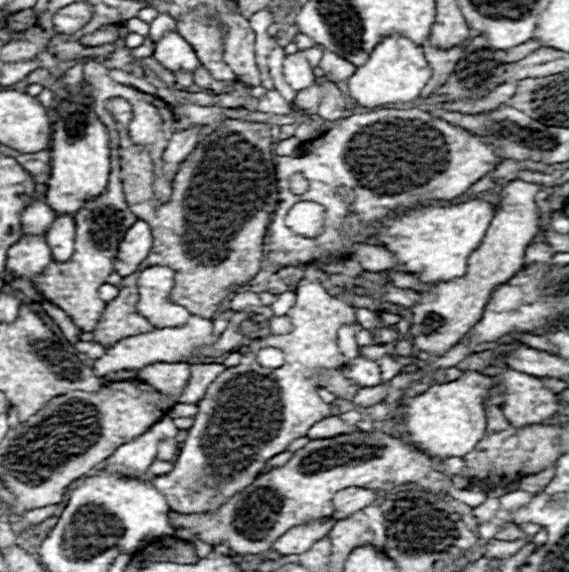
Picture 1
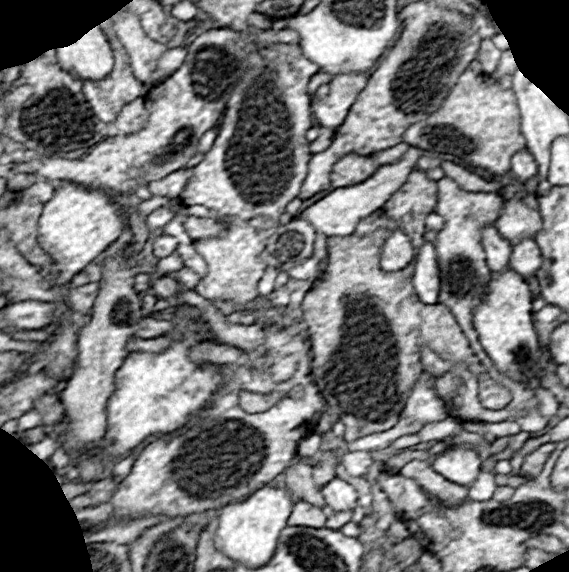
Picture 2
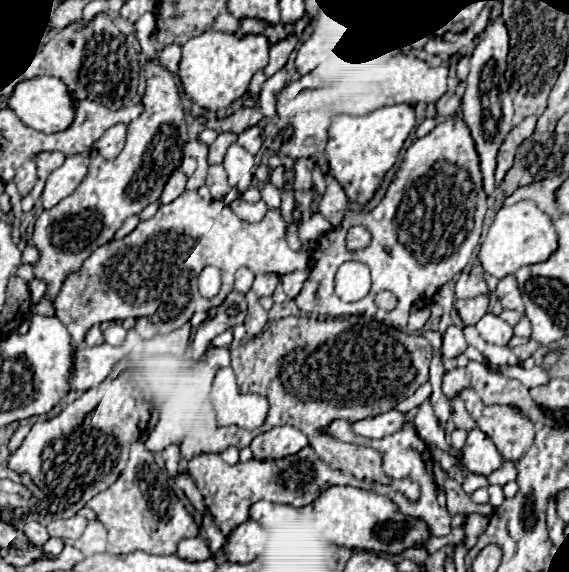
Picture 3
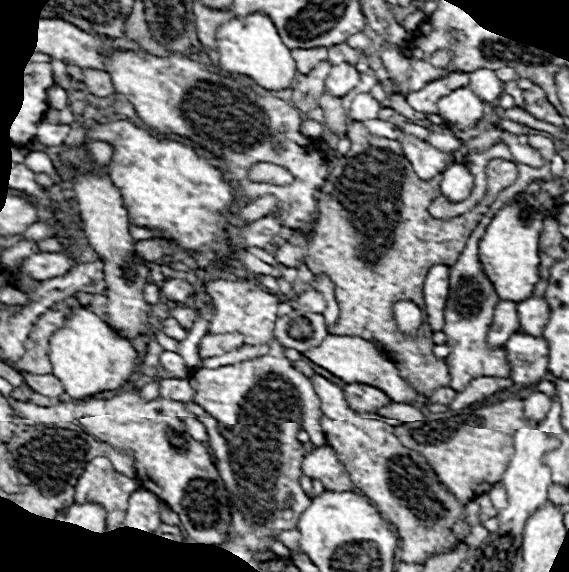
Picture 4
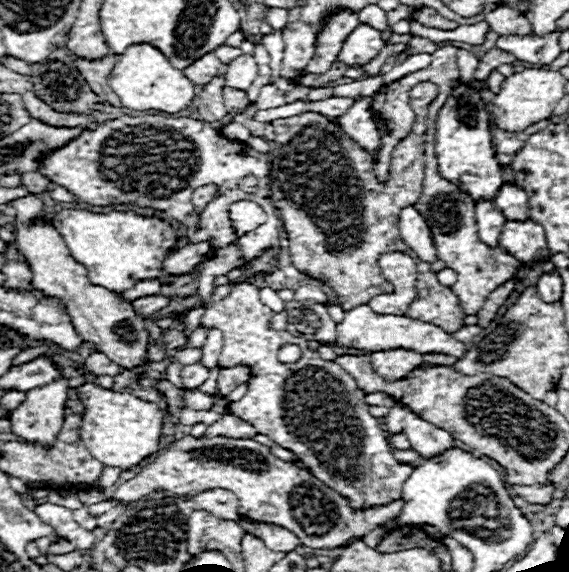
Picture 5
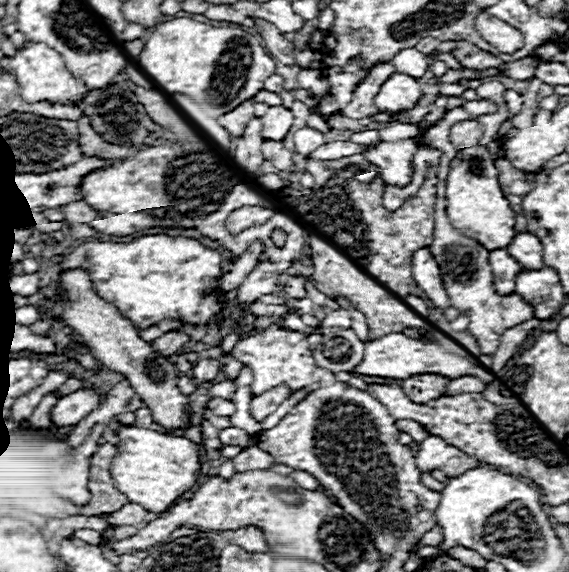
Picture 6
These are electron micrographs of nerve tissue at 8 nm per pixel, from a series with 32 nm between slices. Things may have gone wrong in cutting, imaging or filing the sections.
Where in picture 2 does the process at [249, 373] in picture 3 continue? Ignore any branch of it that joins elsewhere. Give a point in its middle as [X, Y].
[365, 376]

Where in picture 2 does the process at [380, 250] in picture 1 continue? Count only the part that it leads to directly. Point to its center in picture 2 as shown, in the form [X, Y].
[220, 354]

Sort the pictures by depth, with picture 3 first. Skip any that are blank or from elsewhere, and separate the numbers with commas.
3, 1, 5, 2, 6, 4

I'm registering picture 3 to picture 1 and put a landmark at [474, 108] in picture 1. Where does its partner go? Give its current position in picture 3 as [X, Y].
[503, 149]

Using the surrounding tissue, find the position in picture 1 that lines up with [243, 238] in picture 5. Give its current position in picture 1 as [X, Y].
[308, 239]

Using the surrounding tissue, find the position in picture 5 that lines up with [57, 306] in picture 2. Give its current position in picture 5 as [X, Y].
[70, 368]

